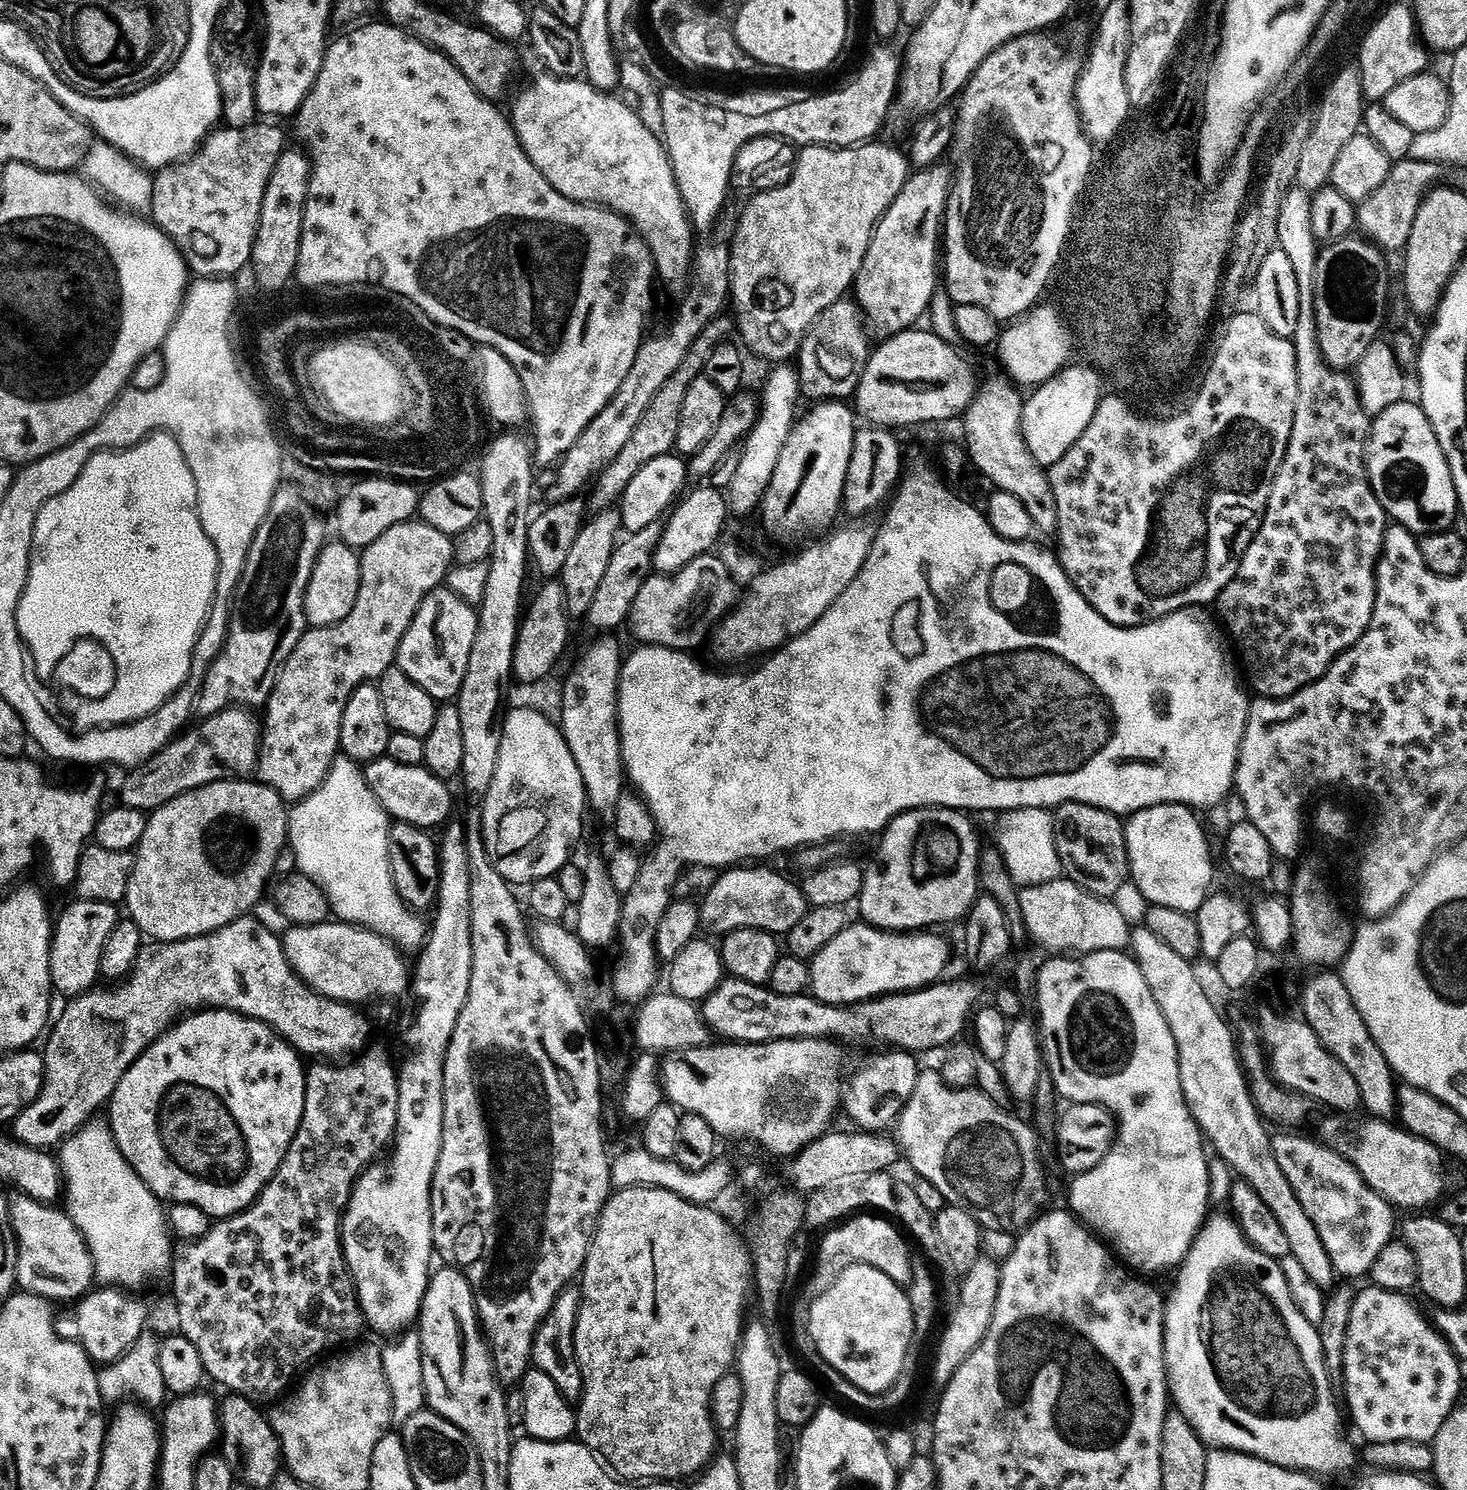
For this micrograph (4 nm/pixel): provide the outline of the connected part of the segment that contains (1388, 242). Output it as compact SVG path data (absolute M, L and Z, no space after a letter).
M1411 158L1395 161L1382 186L1371 195L1370 199L1364 200L1357 207L1357 225L1363 235L1386 252L1403 251L1409 242L1412 226L1423 199L1445 179L1443 172L1445 171L1441 164Z

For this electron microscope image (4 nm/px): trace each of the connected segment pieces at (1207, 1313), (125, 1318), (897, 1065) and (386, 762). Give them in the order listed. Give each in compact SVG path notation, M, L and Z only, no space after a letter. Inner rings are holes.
M1212 1214L1200 1228L1196 1241L1192 1243L1192 1248L1186 1254L1175 1276L1176 1285L1173 1286L1172 1293L1167 1293L1164 1305L1164 1361L1168 1367L1168 1391L1175 1407L1189 1420L1193 1430L1204 1443L1216 1450L1245 1452L1247 1456L1256 1456L1259 1460L1265 1460L1283 1468L1293 1468L1295 1472L1321 1474L1320 1472L1336 1472L1339 1468L1354 1467L1356 1456L1352 1453L1351 1442L1344 1437L1345 1417L1342 1415L1341 1405L1340 1408L1336 1405L1338 1392L1331 1377L1328 1376L1326 1362L1323 1360L1319 1330L1317 1325L1308 1321L1306 1314L1302 1314L1302 1310L1296 1304L1296 1299L1292 1297L1290 1282L1284 1273L1283 1263L1255 1248L1231 1215Z
M112 1286L91 1291L76 1306L75 1335L87 1354L98 1364L117 1362L147 1329L148 1310L133 1293ZM97 1290L100 1290L97 1292Z
M884 1050L881 1056L866 1061L852 1081L847 1081L842 1104L846 1112L848 1108L849 1116L859 1125L859 1129L880 1134L895 1125L914 1094L914 1086L918 1086L922 1068L916 1065L916 1060L917 1057L911 1052Z
M386 755L381 760L371 760L363 765L362 775L374 798L378 798L384 811L395 823L408 823L410 826L433 830L436 827L439 829L449 819L447 816L452 812L449 781L436 776L424 764L403 765Z

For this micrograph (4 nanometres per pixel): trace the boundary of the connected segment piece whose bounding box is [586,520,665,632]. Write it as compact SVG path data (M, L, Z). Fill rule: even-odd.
M655 520L645 529L629 533L617 545L586 617L587 624L600 630L598 632L612 632L612 629L623 623L625 625L631 617L634 600L638 598L639 591L653 573L653 555L661 541L664 526L664 520Z

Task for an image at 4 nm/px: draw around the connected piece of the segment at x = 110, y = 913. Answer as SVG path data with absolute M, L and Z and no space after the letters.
M77 899L75 903L55 921L50 950L52 986L64 998L75 998L97 987L101 979L102 950L122 919L121 913L116 913L119 912L117 905L82 899Z

